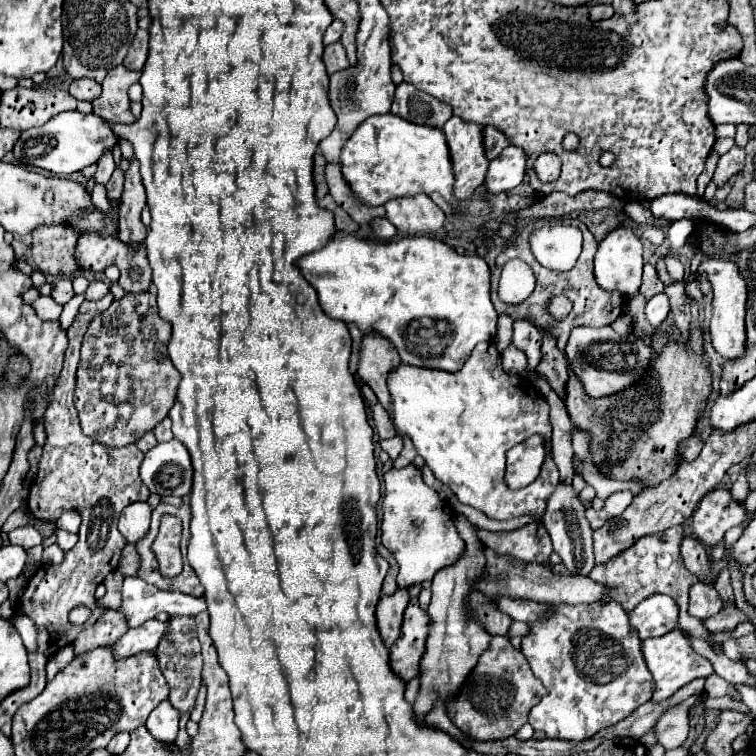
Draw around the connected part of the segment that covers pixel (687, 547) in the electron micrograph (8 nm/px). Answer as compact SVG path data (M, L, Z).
M686 536L682 542L682 558L690 572L694 572L698 578L706 580L712 572L712 560L704 548L704 544L698 538Z

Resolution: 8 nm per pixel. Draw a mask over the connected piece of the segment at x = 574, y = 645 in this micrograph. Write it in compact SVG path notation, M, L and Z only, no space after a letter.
M556 604L554 616L550 616L550 620L528 626L530 632L522 638L520 650L528 658L534 676L540 678L548 690L546 698L542 698L540 704L530 710L528 722L534 726L534 730L542 730L546 738L560 738L568 742L586 740L630 716L654 694L654 680L646 668L646 660L642 660L642 640L638 640L638 632L630 628L630 618L620 604Z

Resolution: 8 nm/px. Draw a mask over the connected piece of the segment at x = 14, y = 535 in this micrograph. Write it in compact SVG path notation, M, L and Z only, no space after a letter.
M22 526L22 528L16 528L10 532L10 544L18 544L24 550L30 546L36 546L40 542L42 542L42 536L34 526Z

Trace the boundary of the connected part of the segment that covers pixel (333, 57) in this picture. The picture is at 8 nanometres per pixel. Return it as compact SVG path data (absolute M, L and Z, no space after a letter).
M340 42L326 46L324 48L324 54L322 54L322 60L326 64L328 76L334 74L334 72L338 72L338 70L344 70L346 66L350 66L348 64L348 58L346 58L346 52L344 52L344 48L342 48Z

